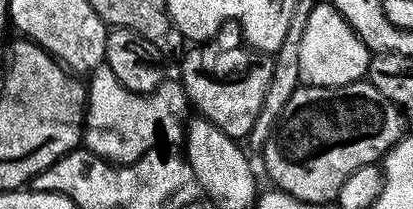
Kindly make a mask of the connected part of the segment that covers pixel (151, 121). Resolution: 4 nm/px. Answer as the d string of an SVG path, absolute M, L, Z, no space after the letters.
M99 64L98 79L92 85L92 108L89 113L89 128L88 128L88 141L94 144L93 152L95 154L107 157L113 161L119 161L121 165L132 165L135 161L144 159L149 153L161 153L163 151L173 150L178 147L178 144L185 139L190 133L190 119L192 120L192 112L189 108L188 95L184 91L184 83L182 82L181 76L177 72L167 71L161 73L161 75L153 82L149 87L134 86L124 79L120 79L120 75L116 75L116 71L112 71L112 67L108 64Z

